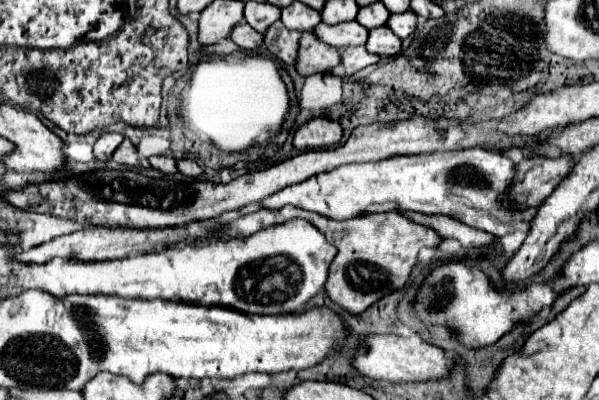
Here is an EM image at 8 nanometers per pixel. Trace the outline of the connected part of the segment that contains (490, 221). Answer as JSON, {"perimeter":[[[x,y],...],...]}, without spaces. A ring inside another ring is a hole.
{"perimeter":[[[482,148],[432,152],[424,156],[394,156],[380,162],[348,164],[344,168],[312,176],[312,180],[306,180],[304,184],[284,188],[284,192],[268,196],[268,200],[264,200],[262,206],[280,210],[282,206],[290,204],[334,220],[348,220],[362,214],[396,210],[404,212],[406,218],[436,230],[442,238],[456,238],[464,248],[480,248],[488,246],[494,240],[494,236],[500,238],[516,230],[520,232],[530,230],[530,220],[536,214],[536,208],[528,208],[524,212],[518,210],[506,212],[508,206],[504,204],[504,198],[512,178],[514,162],[502,154],[486,152]],[[450,216],[460,218],[466,224]],[[468,224],[472,224],[474,228]]]}

